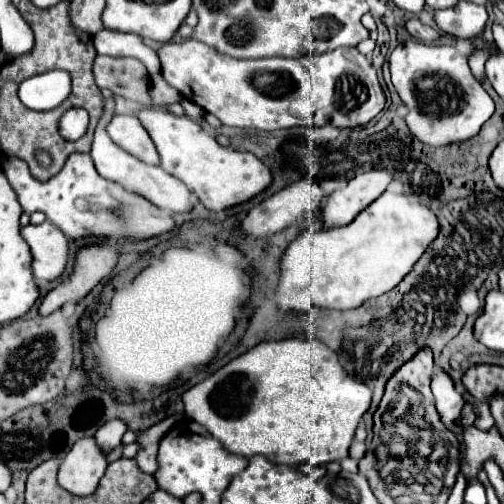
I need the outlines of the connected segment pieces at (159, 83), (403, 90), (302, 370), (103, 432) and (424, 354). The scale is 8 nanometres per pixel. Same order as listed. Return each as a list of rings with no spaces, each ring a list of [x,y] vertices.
[[[156,73],[156,75],[150,75],[152,79],[152,103],[156,107],[166,107],[166,105],[172,105],[172,103],[180,103],[182,101],[182,95],[166,83],[166,79],[162,77],[162,73]]]
[[[408,39],[392,51],[390,73],[402,103],[408,107],[406,125],[410,133],[430,147],[444,147],[474,137],[494,113],[494,101],[474,79],[464,55],[452,45]]]
[[[282,339],[260,343],[242,353],[214,375],[188,389],[182,399],[186,415],[206,427],[228,453],[242,455],[246,459],[264,455],[272,463],[298,467],[308,461],[310,465],[326,465],[348,457],[348,447],[358,421],[370,407],[372,391],[364,383],[348,377],[344,367],[338,363],[338,355],[324,343],[316,339]]]
[[[112,419],[108,423],[104,423],[96,433],[94,433],[94,439],[96,443],[100,443],[100,449],[104,453],[110,453],[112,449],[116,449],[120,443],[122,443],[122,435],[126,433],[126,423],[120,421],[120,419]]]
[[[424,347],[424,351],[416,353],[408,363],[404,363],[394,375],[392,379],[386,383],[386,395],[384,395],[384,401],[382,405],[386,407],[390,399],[390,395],[394,395],[398,391],[398,387],[402,383],[414,387],[426,401],[428,407],[432,407],[432,391],[430,391],[430,375],[432,375],[432,369],[434,369],[434,361],[432,361],[432,351],[428,351],[428,347]]]

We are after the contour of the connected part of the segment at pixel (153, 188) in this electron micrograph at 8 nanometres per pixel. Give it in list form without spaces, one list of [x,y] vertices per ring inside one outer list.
[[[108,97],[104,99],[104,111],[102,111],[102,117],[100,117],[100,123],[96,127],[96,133],[94,133],[94,143],[92,143],[92,159],[94,159],[94,165],[96,165],[96,171],[110,179],[110,181],[116,181],[120,183],[122,187],[126,187],[128,191],[134,191],[138,195],[144,195],[148,201],[152,201],[154,205],[158,205],[160,209],[166,209],[170,213],[188,213],[192,211],[194,207],[194,197],[190,193],[190,189],[178,181],[176,177],[168,175],[166,171],[162,171],[162,167],[154,167],[154,165],[146,165],[142,163],[140,159],[132,157],[130,153],[126,153],[124,149],[120,149],[118,145],[114,145],[114,141],[110,139],[110,135],[106,133],[106,127],[110,123],[110,119],[114,117],[114,97]]]

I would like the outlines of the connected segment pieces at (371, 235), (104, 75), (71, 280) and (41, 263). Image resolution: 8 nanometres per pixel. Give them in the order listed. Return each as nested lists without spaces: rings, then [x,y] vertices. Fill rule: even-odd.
[[[386,191],[386,193],[382,193],[370,207],[366,207],[350,225],[344,225],[344,227],[338,227],[338,229],[330,229],[330,231],[308,229],[308,231],[300,233],[298,239],[294,239],[294,241],[288,245],[288,249],[284,251],[284,255],[282,255],[282,259],[280,259],[280,275],[278,275],[278,287],[276,287],[274,303],[276,303],[276,307],[282,309],[282,311],[308,311],[310,307],[314,307],[314,309],[334,309],[334,311],[356,309],[356,307],[360,307],[364,301],[368,301],[368,299],[372,299],[372,297],[378,297],[378,295],[390,291],[392,287],[396,287],[396,285],[402,281],[402,277],[404,277],[406,273],[410,273],[410,269],[412,269],[412,265],[416,263],[416,259],[420,259],[420,255],[422,255],[422,253],[426,251],[426,247],[436,239],[436,235],[438,235],[438,221],[436,221],[436,215],[434,215],[428,207],[424,207],[424,205],[420,205],[420,203],[410,203],[406,195],[396,195],[396,193],[388,193],[388,191]]]
[[[104,55],[97,56],[93,69],[96,85],[108,87],[114,95],[120,95],[124,99],[150,105],[148,97],[148,71],[146,67],[132,57],[114,59]]]
[[[88,245],[76,253],[72,275],[54,287],[40,305],[40,315],[50,315],[70,301],[82,301],[104,277],[110,275],[118,253],[110,245]]]
[[[44,221],[40,225],[22,227],[22,237],[34,255],[34,277],[38,281],[56,281],[62,277],[70,253],[66,235],[54,223]]]

